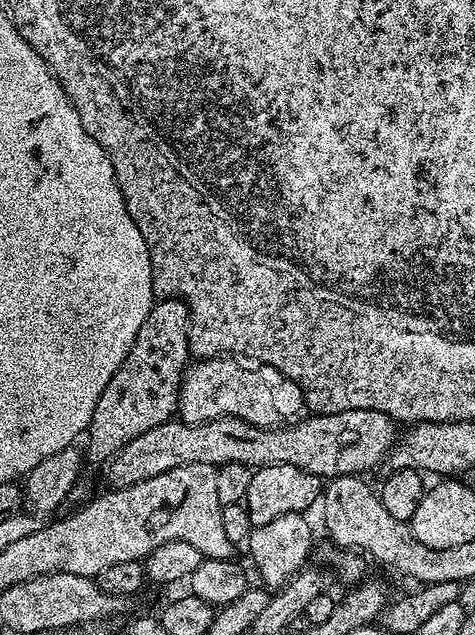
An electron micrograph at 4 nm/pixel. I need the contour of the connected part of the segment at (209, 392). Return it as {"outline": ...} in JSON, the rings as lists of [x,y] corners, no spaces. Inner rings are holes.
{"outline":[[[224,355],[197,358],[190,363],[181,379],[177,403],[180,419],[187,424],[234,416],[257,428],[280,428],[292,425],[305,411],[305,393],[287,374],[266,364],[246,366],[240,359]]]}

